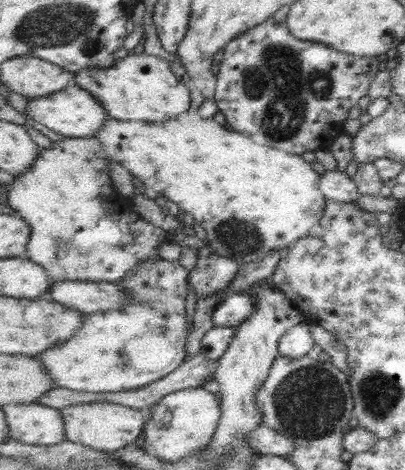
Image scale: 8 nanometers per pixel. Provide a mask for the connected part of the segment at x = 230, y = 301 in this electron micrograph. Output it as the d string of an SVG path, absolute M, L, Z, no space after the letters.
M251 291L228 294L227 298L215 308L213 321L217 327L237 327L255 312L255 295Z

